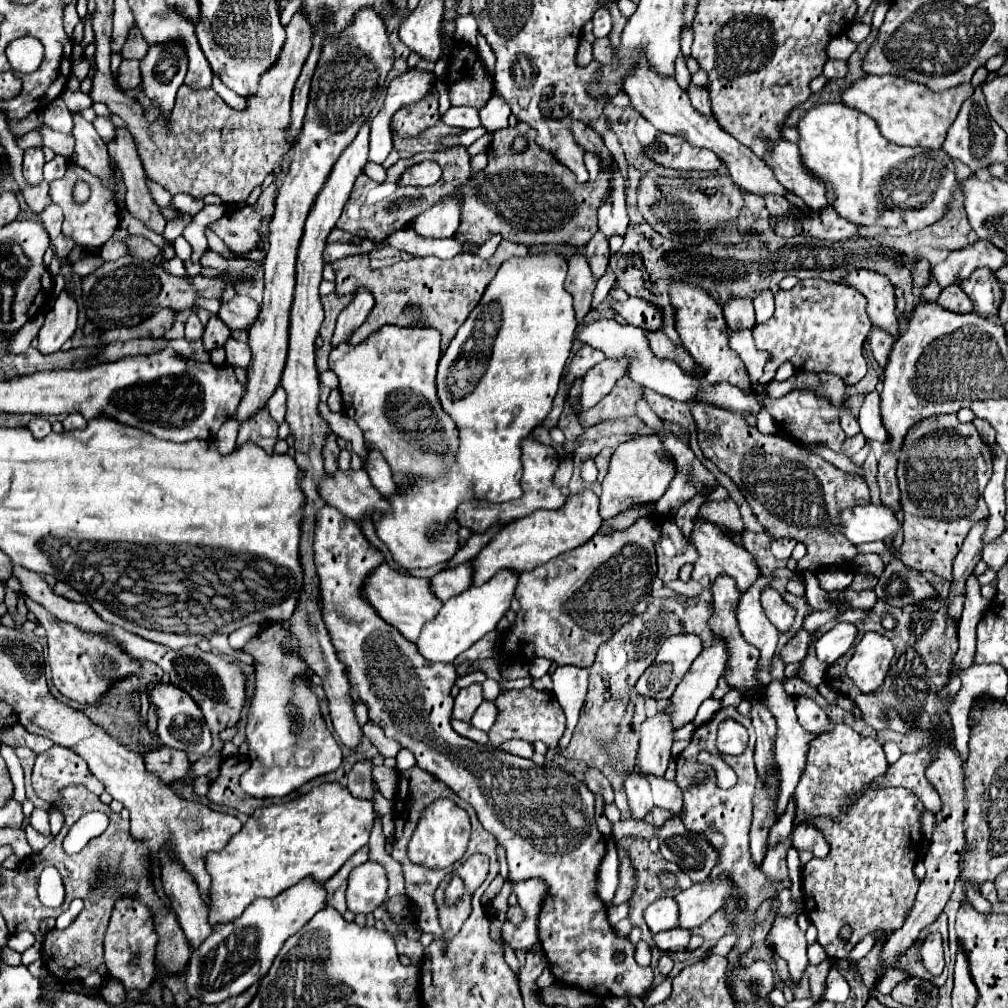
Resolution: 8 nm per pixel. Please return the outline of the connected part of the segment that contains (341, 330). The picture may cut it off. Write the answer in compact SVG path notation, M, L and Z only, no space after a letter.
M358 289L354 299L350 301L350 305L338 315L332 343L334 345L346 343L348 337L354 333L354 329L366 321L368 313L372 311L372 305L374 305L372 293L368 293L368 289Z

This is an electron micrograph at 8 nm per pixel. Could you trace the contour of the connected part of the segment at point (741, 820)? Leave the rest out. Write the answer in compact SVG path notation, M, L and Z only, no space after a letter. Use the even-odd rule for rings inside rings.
M726 707L720 709L708 723L704 723L702 727L698 727L694 731L694 737L690 741L690 745L676 757L676 781L680 781L682 789L684 789L684 827L692 833L704 835L704 839L716 849L718 853L718 863L714 865L710 877L728 877L734 885L732 897L736 897L736 903L732 909L728 909L730 899L726 901L724 909L726 909L726 919L730 925L734 925L734 935L738 937L736 945L732 947L732 951L728 953L728 973L732 973L732 969L736 969L736 965L740 965L740 957L752 949L754 945L754 927L756 927L756 909L762 901L768 898L776 897L784 888L791 888L792 882L789 877L782 881L774 882L752 865L750 859L750 849L748 849L748 829L750 829L750 821L752 821L752 797L754 797L754 789L756 789L756 781L758 781L758 773L754 763L754 748L756 743L755 730L752 729L752 721L748 717L742 717L736 707ZM726 719L734 719L738 723L742 723L748 729L749 742L746 751L742 755L724 755L724 761L734 769L734 773L738 775L738 783L732 789L718 789L716 787L716 775L714 769L710 765L704 765L698 761L698 753L700 751L708 751L708 753L718 753L716 749L716 731L718 725ZM740 897L746 897L746 905L740 907Z

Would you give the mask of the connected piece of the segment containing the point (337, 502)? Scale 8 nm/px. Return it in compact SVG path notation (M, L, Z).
M364 469L360 471L336 471L334 475L324 475L324 481L320 483L320 497L324 497L324 501L332 507L336 507L338 511L346 513L352 521L360 523L364 515L372 515L374 509L380 509L380 511L388 511L388 501L384 497L380 497L380 493L372 487L370 483L370 477Z

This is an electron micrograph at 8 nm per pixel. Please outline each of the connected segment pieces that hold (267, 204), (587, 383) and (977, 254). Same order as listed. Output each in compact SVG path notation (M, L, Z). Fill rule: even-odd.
M270 183L270 187L264 189L254 205L224 213L218 221L210 223L208 229L214 231L234 253L256 249L258 239L262 235L268 235L268 223L274 211L274 197L276 185Z
M608 361L594 365L584 377L580 385L580 399L578 399L578 415L592 409L604 395L610 393L610 389L616 385L620 377L626 375L626 361Z
M976 241L974 245L952 251L944 263L932 267L932 273L938 285L944 289L956 281L968 279L978 267L990 267L996 271L1004 263L1006 257L1000 253L1000 249L992 247L988 241Z

